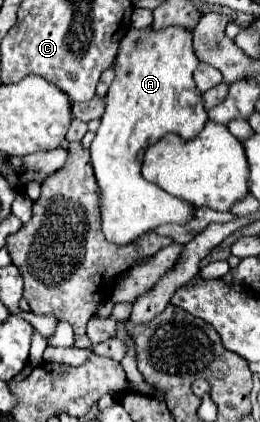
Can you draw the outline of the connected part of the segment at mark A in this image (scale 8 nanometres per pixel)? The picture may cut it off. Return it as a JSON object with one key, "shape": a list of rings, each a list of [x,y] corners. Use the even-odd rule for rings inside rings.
{"shape":[[[131,28],[119,44],[117,58],[111,66],[115,70],[115,80],[107,92],[107,106],[101,118],[101,126],[91,142],[91,162],[101,196],[101,230],[111,244],[131,244],[143,234],[153,232],[161,224],[187,224],[195,220],[195,206],[147,182],[139,170],[139,156],[143,156],[147,148],[157,144],[161,138],[165,138],[167,134],[177,134],[183,140],[193,140],[207,122],[207,112],[201,102],[201,90],[197,90],[193,80],[193,72],[199,66],[199,62],[191,46],[191,38],[191,32],[181,28],[169,28],[161,32],[155,32],[151,28]],[[139,40],[145,40],[145,46],[135,46]]]}

